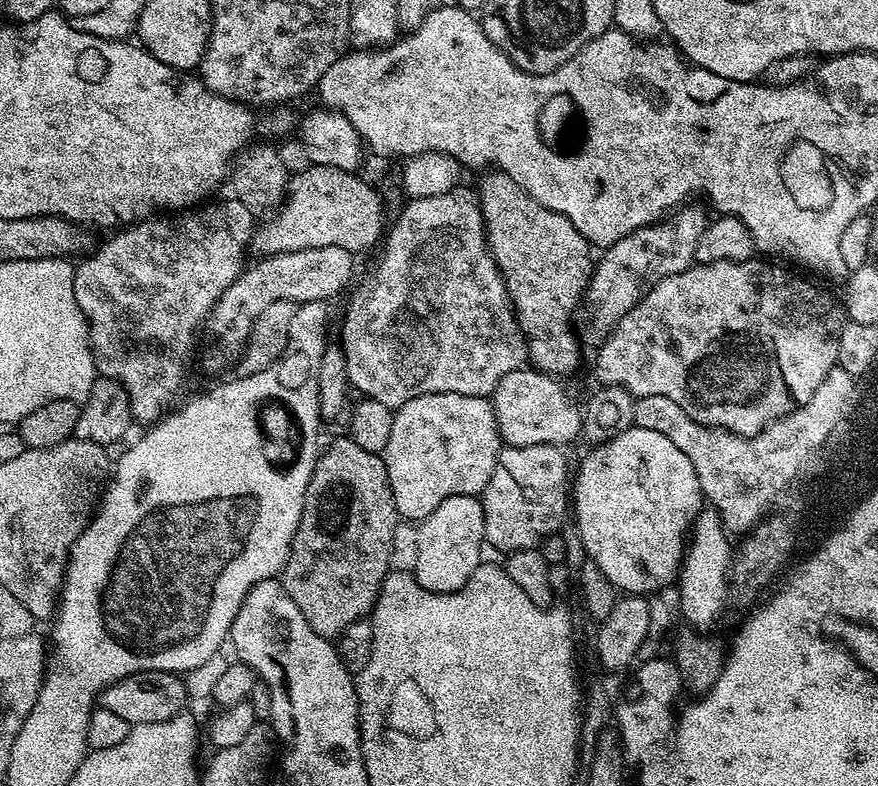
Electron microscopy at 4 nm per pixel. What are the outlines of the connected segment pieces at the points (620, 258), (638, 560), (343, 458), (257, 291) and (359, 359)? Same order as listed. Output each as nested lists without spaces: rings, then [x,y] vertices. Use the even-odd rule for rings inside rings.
[[[688,202],[675,209],[671,218],[618,238],[618,242],[603,249],[604,257],[595,261],[592,277],[588,280],[588,289],[584,292],[583,301],[574,320],[576,335],[581,345],[599,346],[612,333],[614,326],[638,306],[638,302],[662,278],[678,274],[692,267],[696,258],[698,238],[710,223],[710,216],[704,213],[705,205],[700,202]]]
[[[638,427],[627,428],[624,432],[618,433],[614,439],[608,440],[604,444],[595,445],[591,449],[592,453],[580,464],[580,469],[574,472],[574,526],[580,531],[580,537],[584,543],[584,548],[588,551],[589,560],[593,560],[598,566],[602,566],[602,574],[610,578],[610,582],[624,594],[649,594],[656,592],[659,588],[664,588],[668,583],[677,579],[680,565],[684,559],[686,551],[686,537],[690,529],[696,523],[696,516],[702,511],[702,497],[700,495],[700,483],[696,477],[694,466],[666,434],[658,434],[658,430],[642,430]]]
[[[344,434],[341,440],[321,451],[316,468],[312,471],[310,486],[302,506],[302,518],[292,539],[290,554],[284,564],[282,579],[284,588],[294,598],[294,606],[302,610],[302,618],[320,636],[339,638],[354,622],[365,619],[376,604],[380,583],[390,571],[392,543],[396,540],[396,507],[390,490],[390,478],[386,474],[383,455],[362,450],[351,435]]]
[[[326,246],[325,248],[311,248],[310,250],[298,250],[297,252],[280,252],[277,256],[264,256],[260,258],[260,261],[257,262],[256,265],[252,265],[244,269],[241,272],[238,279],[236,279],[222,294],[222,298],[218,298],[218,302],[212,307],[212,312],[208,315],[208,319],[206,321],[207,331],[212,331],[214,335],[220,339],[220,348],[216,344],[212,344],[208,349],[204,352],[204,364],[208,368],[224,368],[228,363],[239,361],[241,352],[244,351],[244,344],[248,341],[248,335],[250,334],[250,330],[254,326],[254,322],[258,318],[258,314],[262,314],[262,310],[266,310],[266,306],[272,305],[274,302],[278,302],[279,300],[295,300],[297,305],[305,304],[306,302],[310,302],[311,300],[323,300],[325,302],[331,301],[331,296],[336,296],[340,291],[343,290],[344,287],[347,286],[348,283],[352,280],[352,260],[354,260],[353,253],[347,252],[346,250],[342,250],[342,246]]]
[[[467,186],[450,190],[446,194],[434,194],[434,198],[409,199],[408,205],[400,212],[396,225],[391,225],[382,249],[384,253],[376,264],[376,277],[372,280],[372,289],[368,297],[360,296],[348,308],[344,316],[344,325],[340,328],[339,343],[344,345],[346,358],[346,374],[349,385],[358,387],[369,400],[382,402],[382,406],[393,410],[402,407],[410,398],[418,398],[422,394],[442,394],[453,392],[463,396],[491,397],[506,374],[525,367],[529,363],[528,342],[524,338],[524,331],[516,320],[516,311],[512,309],[512,300],[508,297],[508,288],[504,284],[502,274],[488,249],[488,238],[484,234],[484,215],[480,209],[480,202],[475,191]]]

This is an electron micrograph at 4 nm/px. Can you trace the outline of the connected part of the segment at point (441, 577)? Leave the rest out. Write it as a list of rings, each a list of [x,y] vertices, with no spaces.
[[[451,496],[434,510],[419,525],[420,533],[416,536],[416,568],[414,575],[423,588],[431,592],[456,592],[474,574],[474,570],[482,563],[480,547],[485,547],[484,539],[484,506],[476,496]]]

